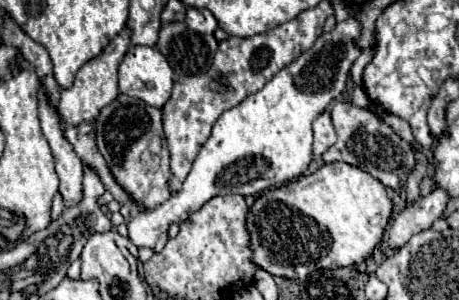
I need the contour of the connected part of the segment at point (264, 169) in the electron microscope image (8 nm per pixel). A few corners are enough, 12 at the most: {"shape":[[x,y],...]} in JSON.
{"shape":[[336,23],[224,111],[182,191],[128,239],[216,195],[258,195],[312,161],[312,121],[346,89],[360,23]]}

